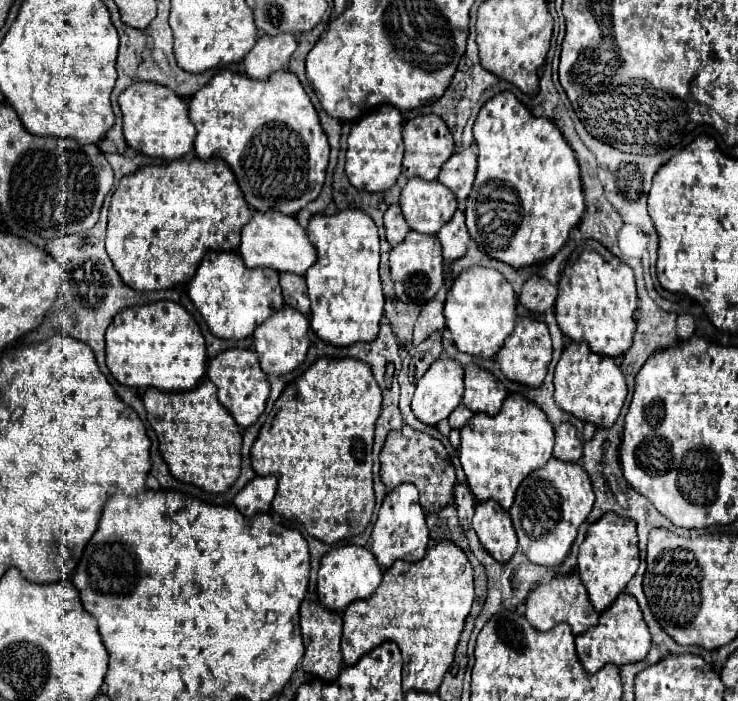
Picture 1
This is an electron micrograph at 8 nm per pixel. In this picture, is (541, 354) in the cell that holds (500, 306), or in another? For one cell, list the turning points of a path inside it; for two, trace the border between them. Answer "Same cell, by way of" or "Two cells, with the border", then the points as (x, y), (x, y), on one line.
Two cells, with the border (495, 359), (499, 350), (505, 345), (507, 338), (514, 332), (518, 317)

